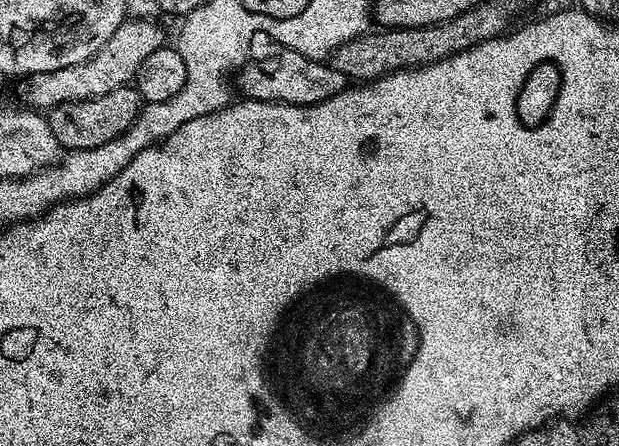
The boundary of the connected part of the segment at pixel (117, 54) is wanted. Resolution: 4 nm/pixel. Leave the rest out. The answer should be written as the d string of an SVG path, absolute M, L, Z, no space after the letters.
M129 17L117 28L114 36L106 40L106 44L95 47L83 60L73 61L76 62L73 66L60 64L57 70L52 70L49 74L32 74L29 78L22 79L16 86L17 96L24 101L21 103L25 107L37 112L47 112L67 102L98 98L116 88L129 85L136 77L138 64L142 64L142 60L146 60L150 52L165 45L164 30L158 23L159 21L150 18Z

